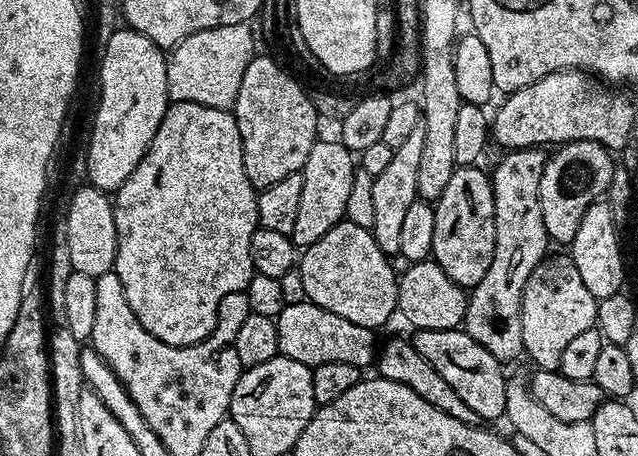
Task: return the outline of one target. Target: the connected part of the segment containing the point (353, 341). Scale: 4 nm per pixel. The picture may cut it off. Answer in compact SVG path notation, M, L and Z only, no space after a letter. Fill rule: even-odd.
M304 301L287 305L275 324L279 354L301 361L309 368L320 367L329 361L345 361L345 365L366 369L370 363L372 366L376 362L376 332L372 328L353 325L353 321L345 321L345 317L337 317L337 313L329 313L329 309L321 309L316 303Z

